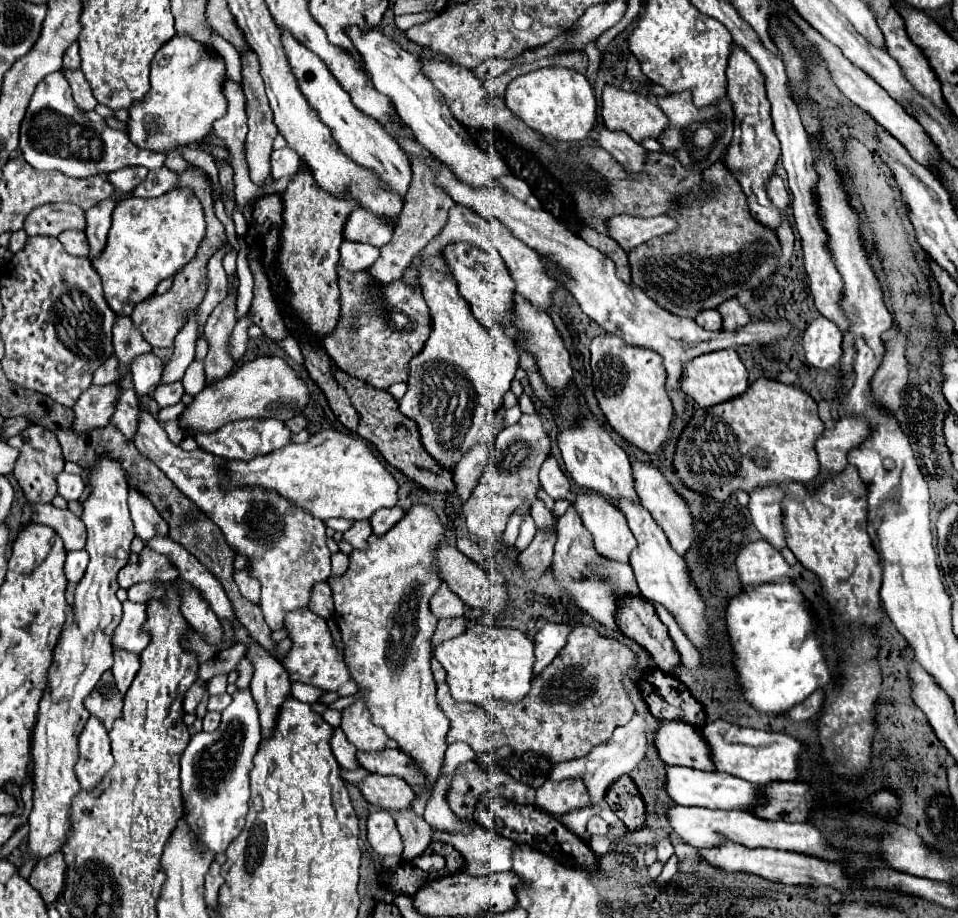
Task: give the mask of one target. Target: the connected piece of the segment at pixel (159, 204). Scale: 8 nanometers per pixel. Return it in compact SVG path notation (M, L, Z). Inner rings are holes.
M179 187L179 189L171 189L169 193L165 193L161 197L153 197L153 199L129 197L125 201L121 201L113 211L113 225L109 229L107 247L93 261L93 267L101 275L109 307L117 315L129 315L133 311L133 305L151 297L155 293L155 287L163 279L173 277L179 269L183 269L183 265L187 265L187 261L191 261L195 257L195 253L205 237L205 229L207 229L207 223L205 223L203 205L199 205L199 199L195 197L195 193L191 193L191 189Z

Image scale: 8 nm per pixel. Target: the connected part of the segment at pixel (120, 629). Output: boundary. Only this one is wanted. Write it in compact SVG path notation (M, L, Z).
M125 601L123 605L125 613L113 633L113 647L127 649L131 653L141 653L149 643L149 635L143 631L143 623L147 619L145 603Z

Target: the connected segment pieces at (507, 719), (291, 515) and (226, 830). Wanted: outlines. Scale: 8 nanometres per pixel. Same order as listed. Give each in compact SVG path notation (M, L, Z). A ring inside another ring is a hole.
M575 625L567 637L565 649L559 651L543 673L533 677L531 691L517 703L457 703L451 697L447 683L439 683L437 701L451 721L447 745L463 741L477 755L483 755L497 751L503 743L519 757L531 751L535 757L551 761L551 765L585 757L595 745L609 741L611 733L633 717L635 705L631 703L623 681L637 673L637 663L637 653L621 641L601 635L591 625Z
M145 409L139 411L139 425L133 443L175 483L185 497L189 497L211 521L215 521L233 553L247 557L247 571L261 583L259 607L265 623L273 631L283 629L287 613L309 605L313 585L327 581L331 575L331 553L323 521L311 517L311 513L303 513L303 509L295 509L291 501L279 497L279 493L271 493L271 489L235 485L235 481L219 477L217 473L227 473L227 461L223 457L203 449L187 453L179 445L173 445L159 421Z
M237 689L233 703L221 713L221 725L213 733L201 731L201 737L189 741L181 753L181 795L185 803L185 821L205 849L225 853L227 845L241 833L251 799L249 771L261 741L261 725L257 705L251 691Z

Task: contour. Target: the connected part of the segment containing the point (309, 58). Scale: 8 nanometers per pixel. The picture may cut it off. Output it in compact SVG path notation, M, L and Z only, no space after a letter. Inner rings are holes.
M279 29L281 45L287 53L287 61L293 69L293 75L297 77L301 93L305 95L309 105L319 113L325 125L331 129L343 153L347 153L347 157L351 157L351 161L355 161L357 165L363 165L363 169L371 169L377 177L383 177L383 181L387 181L387 185L391 185L395 193L403 193L405 199L407 189L411 187L413 169L409 157L403 153L403 149L399 149L399 143L391 137L391 133L387 133L387 129L383 129L383 125L379 125L379 121L371 121L371 117L359 113L359 109L351 105L351 99L347 97L345 89L331 77L331 73L327 73L327 67L323 65L323 61L319 61L319 57L315 57L315 53L311 53L307 47L295 41L295 37L291 37L287 29Z

